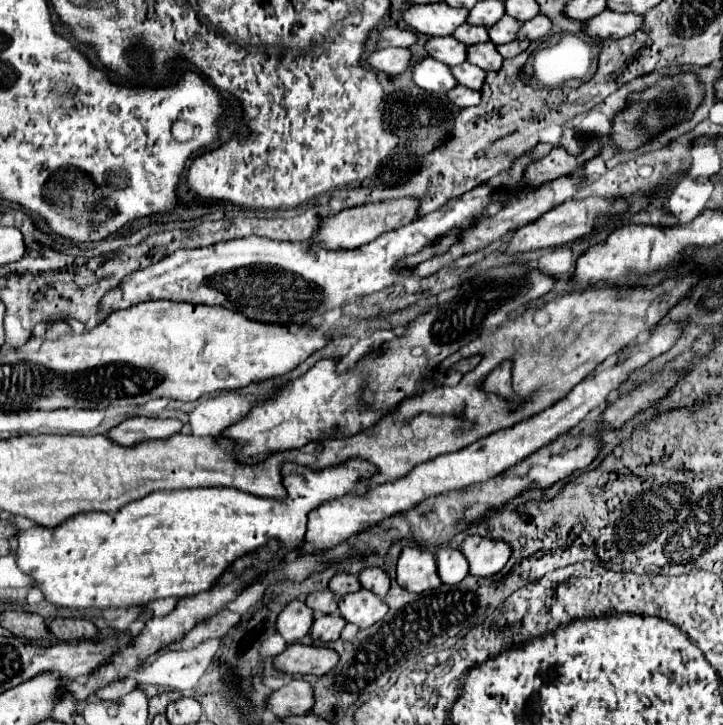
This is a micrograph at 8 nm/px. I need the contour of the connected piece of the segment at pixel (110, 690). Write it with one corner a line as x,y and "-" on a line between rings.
126,678
126,680
118,680
118,682
106,686
104,690
98,690
96,696
102,698
102,700
106,700
106,702
116,702
122,696
126,696
128,692
132,692
134,688
138,688
138,682
134,678

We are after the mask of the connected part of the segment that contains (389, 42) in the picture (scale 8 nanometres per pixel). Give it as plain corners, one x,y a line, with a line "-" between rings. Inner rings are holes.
386,28
382,30
382,38
378,42
380,48
398,46
398,48
410,48
414,42
418,42
418,34
404,28

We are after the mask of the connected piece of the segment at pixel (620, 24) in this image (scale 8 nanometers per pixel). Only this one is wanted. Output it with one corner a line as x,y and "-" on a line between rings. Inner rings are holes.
604,10
586,22
584,32
592,38
624,38
636,32
642,24
642,14
616,14
612,10

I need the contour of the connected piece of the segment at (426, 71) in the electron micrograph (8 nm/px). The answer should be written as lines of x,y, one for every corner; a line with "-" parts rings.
424,58
420,64
416,64
412,70
412,80
424,90
440,94
446,94
458,86
456,78
450,74
450,68
442,62
436,62
434,58

